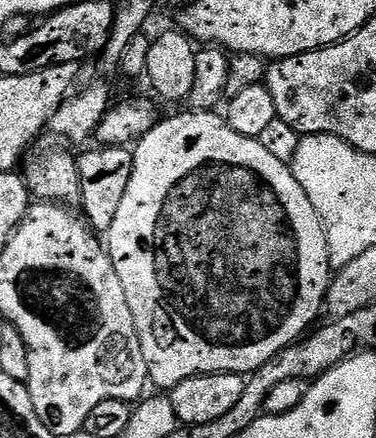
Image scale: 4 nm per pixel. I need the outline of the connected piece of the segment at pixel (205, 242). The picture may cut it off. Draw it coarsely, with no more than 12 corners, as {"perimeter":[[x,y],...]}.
{"perimeter":[[217,112],[104,233],[146,376],[253,373],[323,312],[322,223]]}

